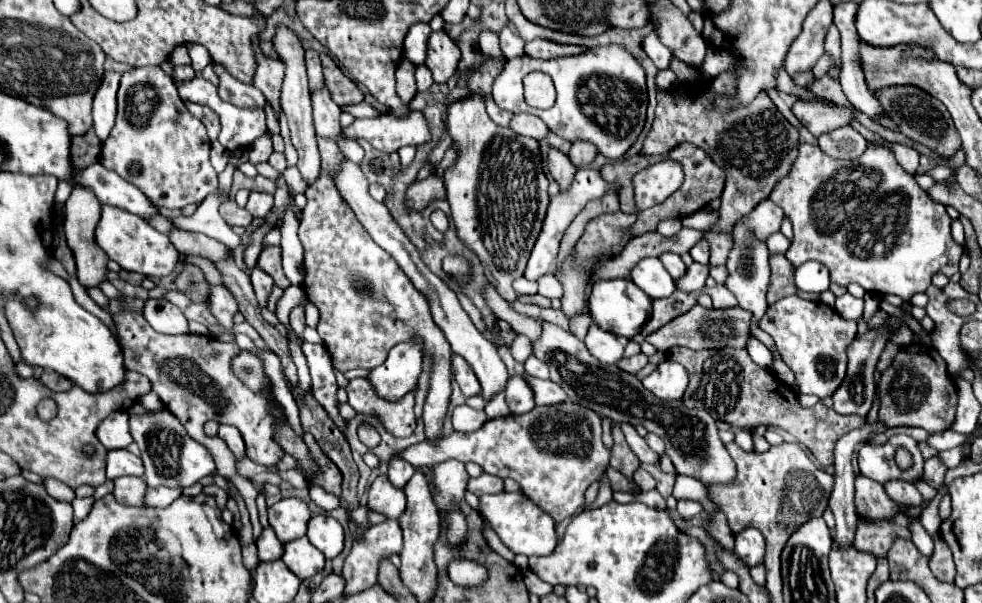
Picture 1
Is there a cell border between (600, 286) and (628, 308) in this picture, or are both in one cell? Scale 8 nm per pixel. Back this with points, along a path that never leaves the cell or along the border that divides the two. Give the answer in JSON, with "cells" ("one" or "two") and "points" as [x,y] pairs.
{"cells":"one","points":[[614,297]]}

